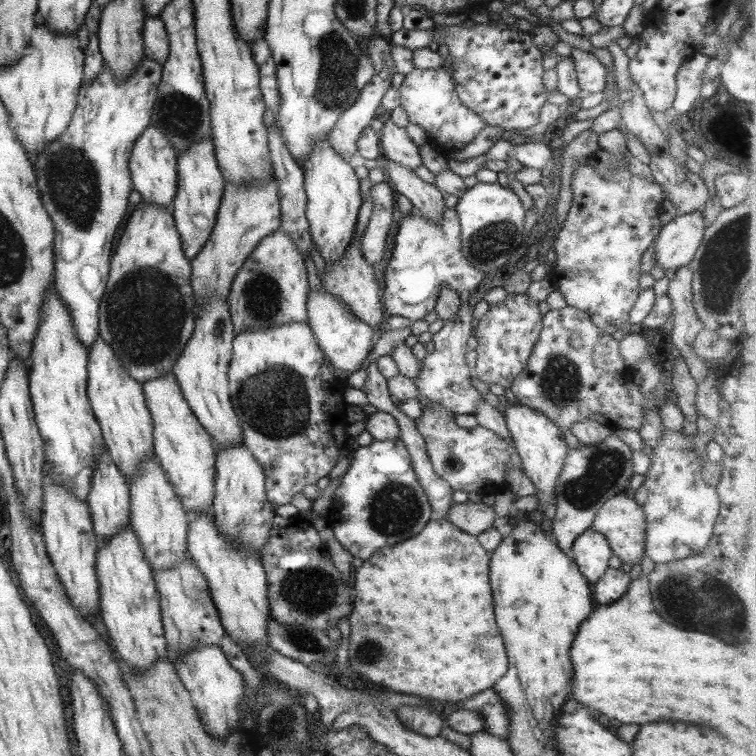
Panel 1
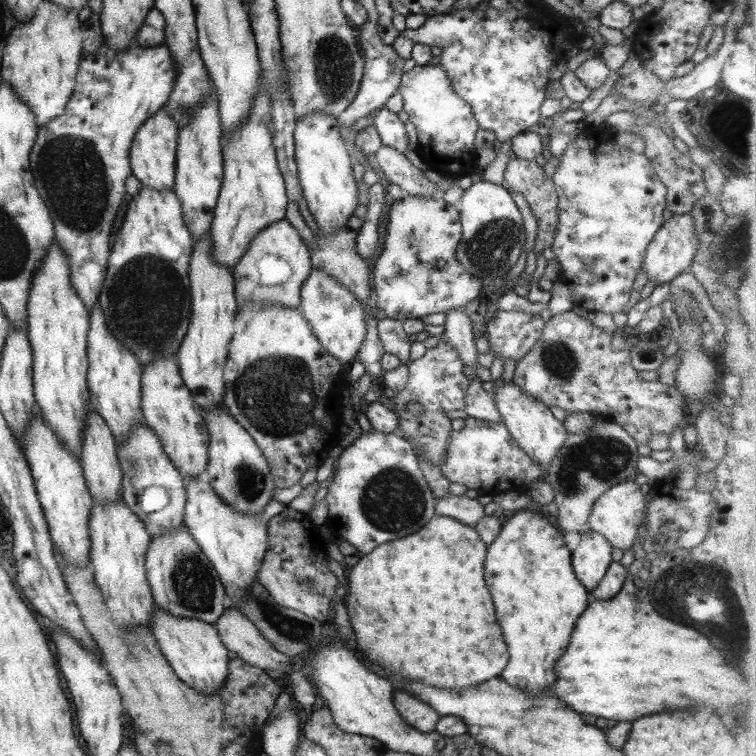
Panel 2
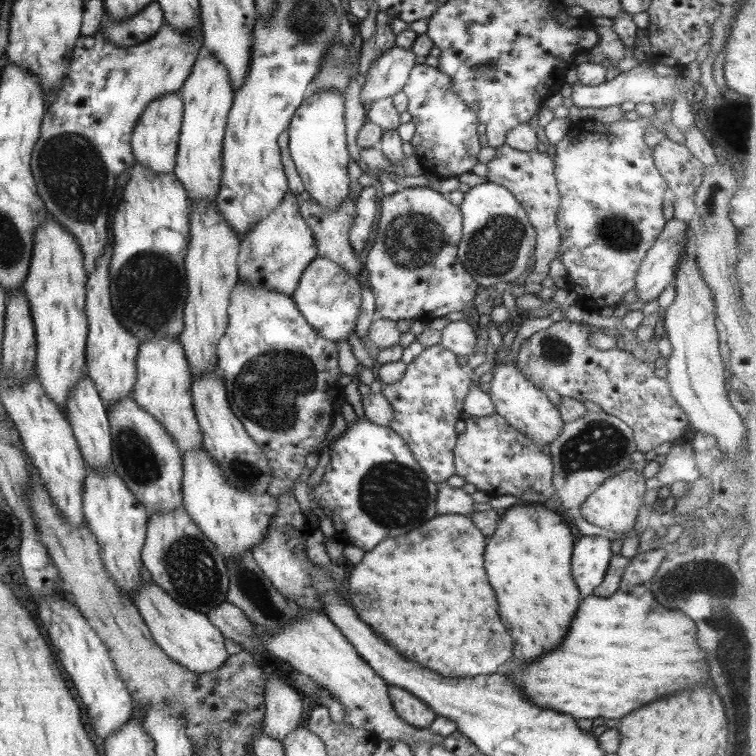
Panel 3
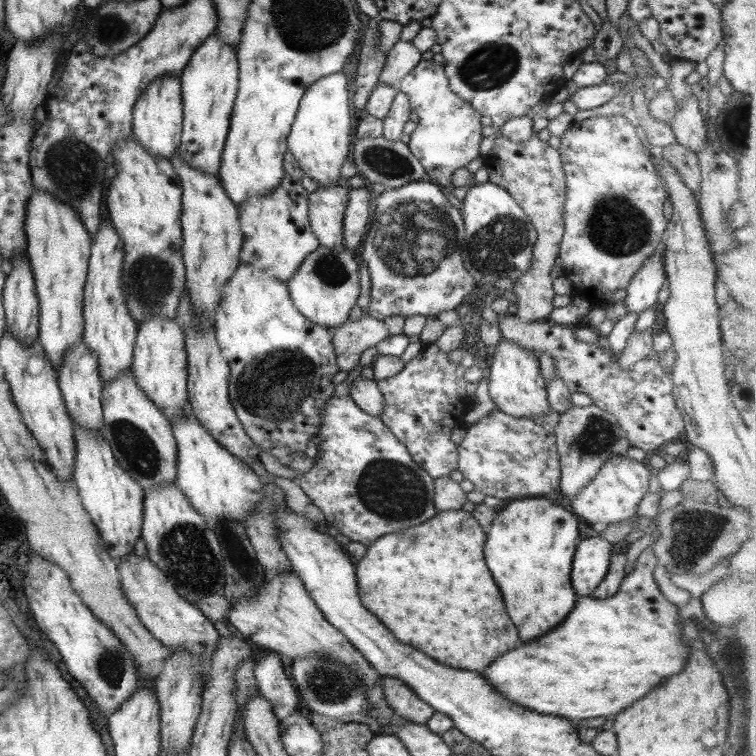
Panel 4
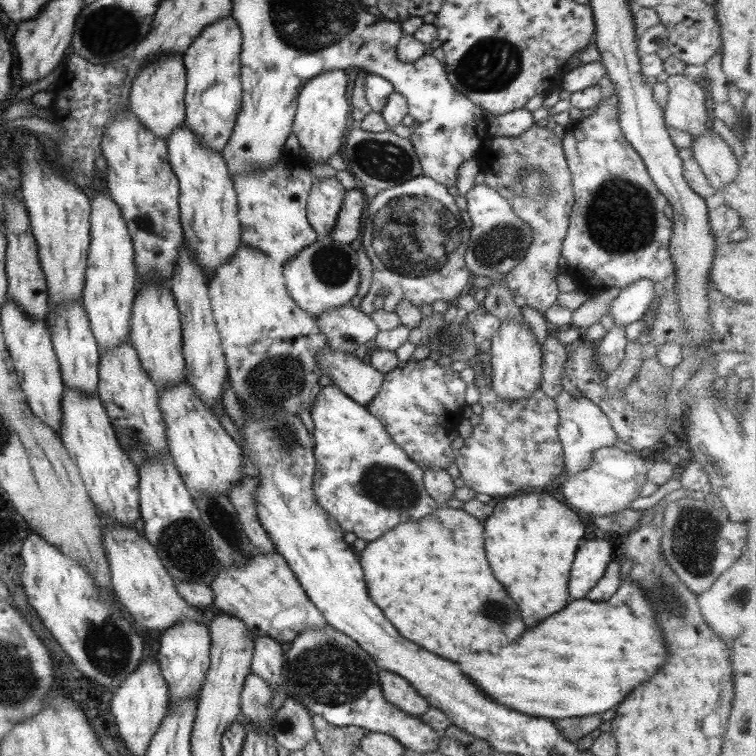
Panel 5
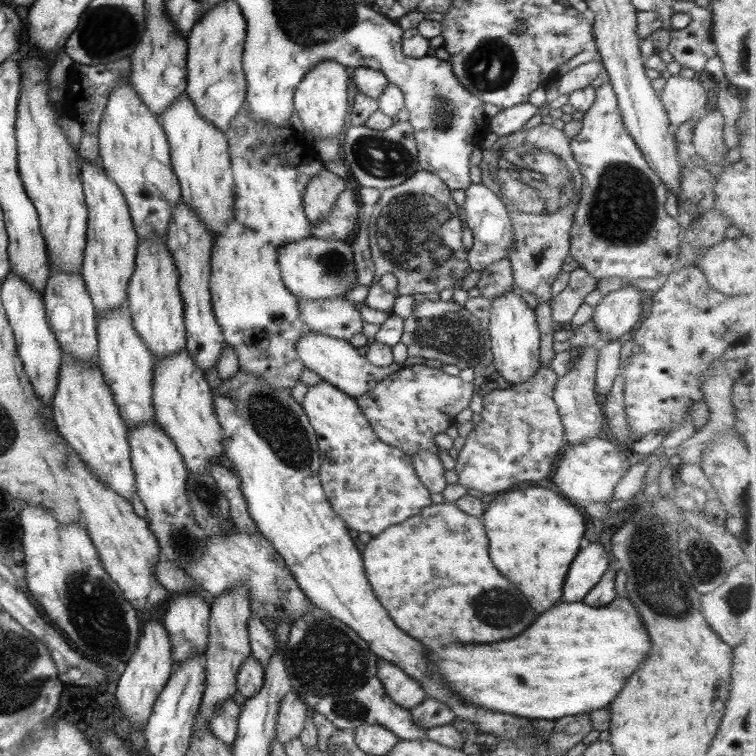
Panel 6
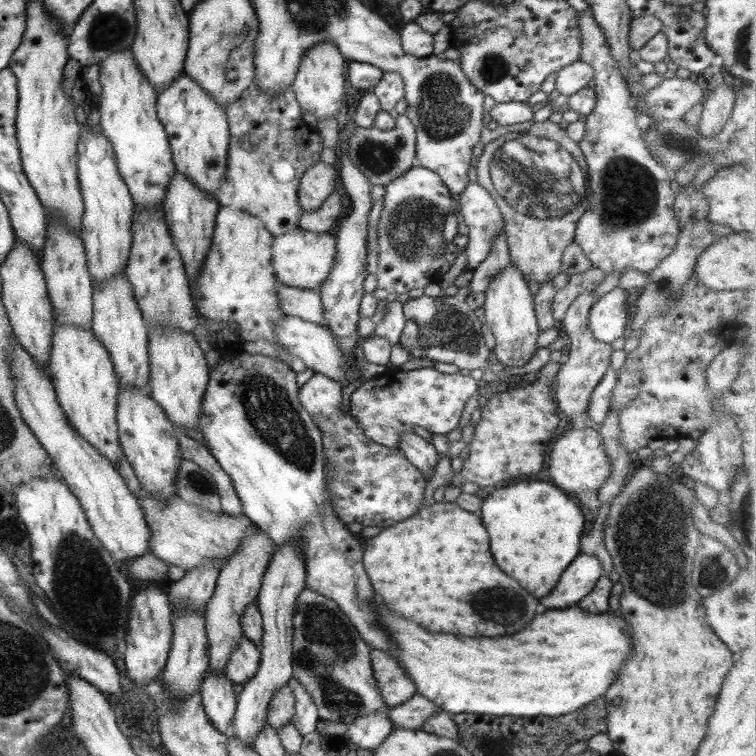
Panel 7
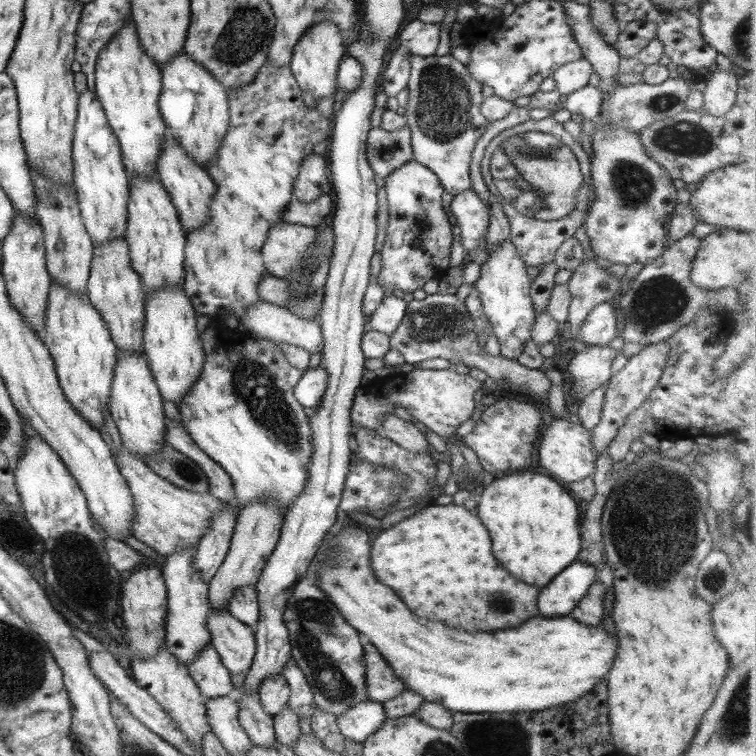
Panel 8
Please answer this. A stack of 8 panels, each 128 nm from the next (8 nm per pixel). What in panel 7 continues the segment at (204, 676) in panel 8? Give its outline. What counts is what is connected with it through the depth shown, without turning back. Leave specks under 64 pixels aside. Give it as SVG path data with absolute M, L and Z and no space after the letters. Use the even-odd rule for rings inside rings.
M208 670L198 686L197 694L211 725L220 734L229 734L236 708L236 696L229 678L224 672Z

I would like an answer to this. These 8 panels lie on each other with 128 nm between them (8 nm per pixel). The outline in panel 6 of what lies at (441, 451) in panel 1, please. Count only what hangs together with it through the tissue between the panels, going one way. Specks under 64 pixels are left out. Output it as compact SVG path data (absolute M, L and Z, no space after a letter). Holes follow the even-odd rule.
M540 365L527 381L506 389L493 389L482 397L480 422L473 425L462 442L458 442L458 455L454 460L457 484L466 489L473 488L482 494L491 494L522 489L521 486L533 484L549 474L553 462L558 460L563 448L562 424L555 401L552 399L557 379L550 365Z

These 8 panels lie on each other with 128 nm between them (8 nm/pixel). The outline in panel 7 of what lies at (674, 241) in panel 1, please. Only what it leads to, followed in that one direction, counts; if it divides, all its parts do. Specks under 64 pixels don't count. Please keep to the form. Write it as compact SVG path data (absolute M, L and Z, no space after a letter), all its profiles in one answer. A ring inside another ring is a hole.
M614 287L601 295L588 310L588 328L595 340L603 344L612 343L621 337L626 322L627 292Z

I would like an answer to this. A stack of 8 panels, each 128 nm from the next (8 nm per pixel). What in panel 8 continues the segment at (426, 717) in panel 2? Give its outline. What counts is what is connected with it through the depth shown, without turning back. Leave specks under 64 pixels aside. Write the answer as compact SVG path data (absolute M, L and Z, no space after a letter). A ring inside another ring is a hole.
M365 636L360 638L365 664L364 686L368 701L383 703L402 694L404 685L393 675L377 648Z

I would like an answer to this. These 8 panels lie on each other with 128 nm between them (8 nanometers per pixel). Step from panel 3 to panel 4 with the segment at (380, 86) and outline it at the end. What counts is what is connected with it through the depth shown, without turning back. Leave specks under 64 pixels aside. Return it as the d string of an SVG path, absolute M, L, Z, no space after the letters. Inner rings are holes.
M399 40L389 48L387 57L379 72L377 83L396 87L399 81L421 60L421 53L413 44Z

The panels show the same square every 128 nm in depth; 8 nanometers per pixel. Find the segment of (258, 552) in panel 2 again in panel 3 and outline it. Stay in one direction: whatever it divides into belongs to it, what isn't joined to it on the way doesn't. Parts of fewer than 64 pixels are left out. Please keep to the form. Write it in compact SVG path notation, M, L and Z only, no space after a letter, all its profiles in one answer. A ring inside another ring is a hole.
M203 447L182 454L182 507L201 533L215 544L217 553L227 559L251 551L267 533L267 523L277 509L276 497L267 493L249 493L231 485L211 455Z

